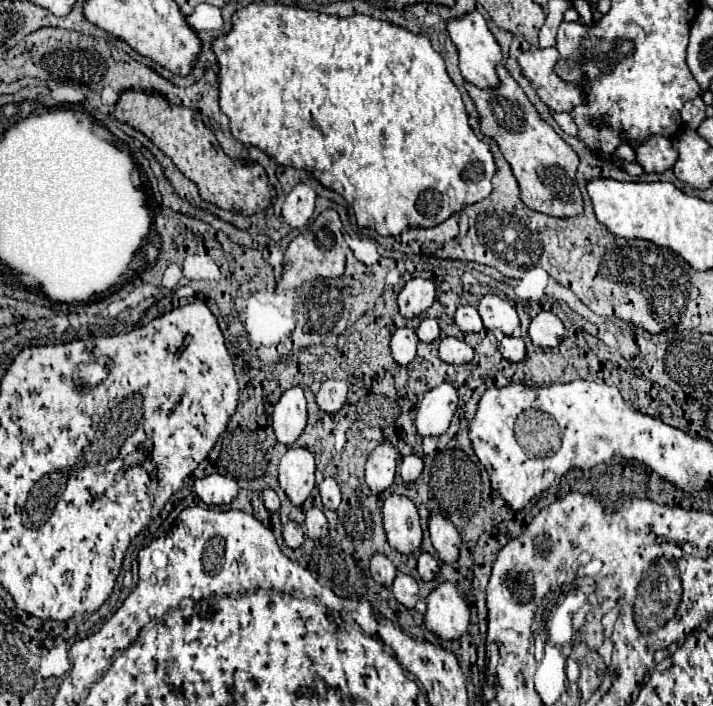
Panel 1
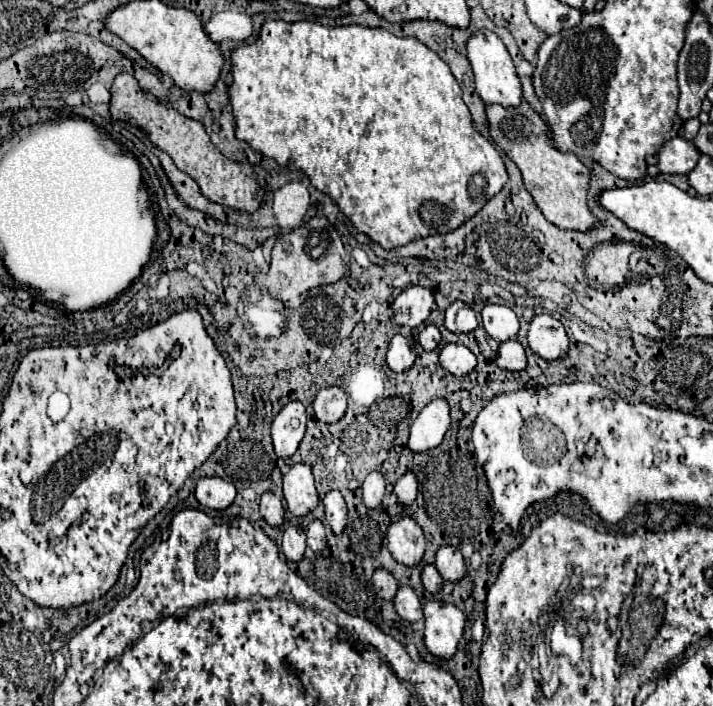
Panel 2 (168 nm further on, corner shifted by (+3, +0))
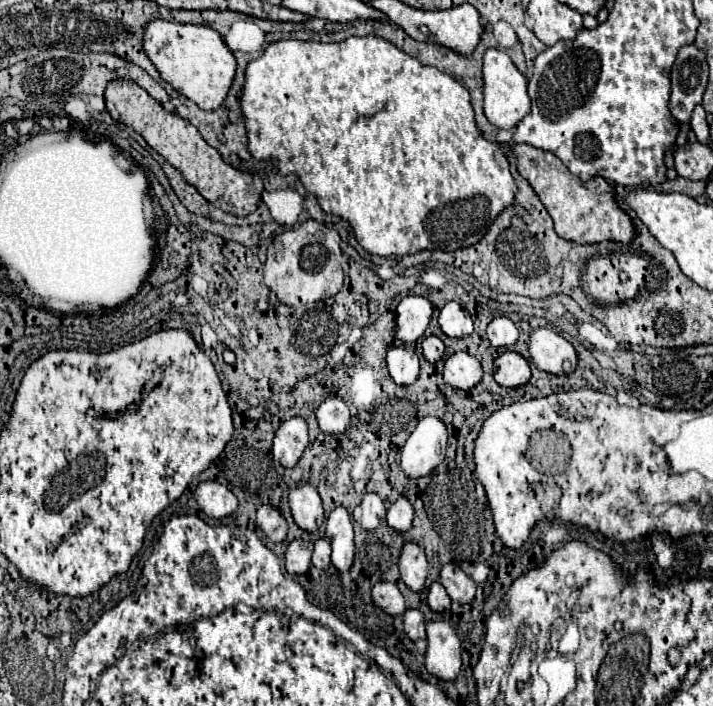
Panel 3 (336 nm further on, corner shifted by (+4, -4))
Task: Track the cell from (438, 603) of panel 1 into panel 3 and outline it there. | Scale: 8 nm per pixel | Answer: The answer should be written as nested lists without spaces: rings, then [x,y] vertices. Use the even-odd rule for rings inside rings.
[[[448,621],[428,623],[426,671],[442,681],[454,681],[460,673],[462,645]]]

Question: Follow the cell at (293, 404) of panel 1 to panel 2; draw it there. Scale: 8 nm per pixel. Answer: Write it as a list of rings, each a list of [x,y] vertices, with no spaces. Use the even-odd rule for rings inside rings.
[[[289,401],[279,411],[279,415],[273,419],[271,425],[271,437],[277,457],[289,459],[297,451],[305,435],[305,421],[307,421],[307,413],[301,401]]]

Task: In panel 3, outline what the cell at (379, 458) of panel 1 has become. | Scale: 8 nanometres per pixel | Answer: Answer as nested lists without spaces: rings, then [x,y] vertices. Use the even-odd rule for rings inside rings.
[[[368,493],[362,499],[362,505],[360,507],[362,507],[362,521],[360,521],[360,525],[366,531],[374,531],[380,525],[380,521],[384,519],[384,515],[386,515],[384,501],[376,493]]]

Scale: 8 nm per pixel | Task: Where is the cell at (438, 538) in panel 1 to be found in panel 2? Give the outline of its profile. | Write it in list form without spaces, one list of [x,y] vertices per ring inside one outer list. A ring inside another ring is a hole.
[[[441,545],[435,553],[435,567],[445,581],[459,581],[465,575],[465,561],[457,547]]]

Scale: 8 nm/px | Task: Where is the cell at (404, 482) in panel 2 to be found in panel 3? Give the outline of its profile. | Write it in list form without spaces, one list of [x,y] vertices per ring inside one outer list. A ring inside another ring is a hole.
[[[398,497],[386,515],[386,523],[390,525],[390,529],[398,533],[408,531],[412,527],[412,519],[414,519],[414,509],[406,497]]]

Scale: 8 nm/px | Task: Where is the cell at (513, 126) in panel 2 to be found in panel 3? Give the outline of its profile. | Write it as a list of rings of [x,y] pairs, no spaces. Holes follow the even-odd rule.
[[[524,143],[514,145],[514,153],[518,157],[518,173],[542,199],[546,211],[554,221],[554,229],[562,239],[582,245],[594,245],[600,241],[630,243],[638,235],[628,213],[624,213],[616,205],[614,187],[606,179],[592,179],[590,183],[582,183],[554,153]]]

